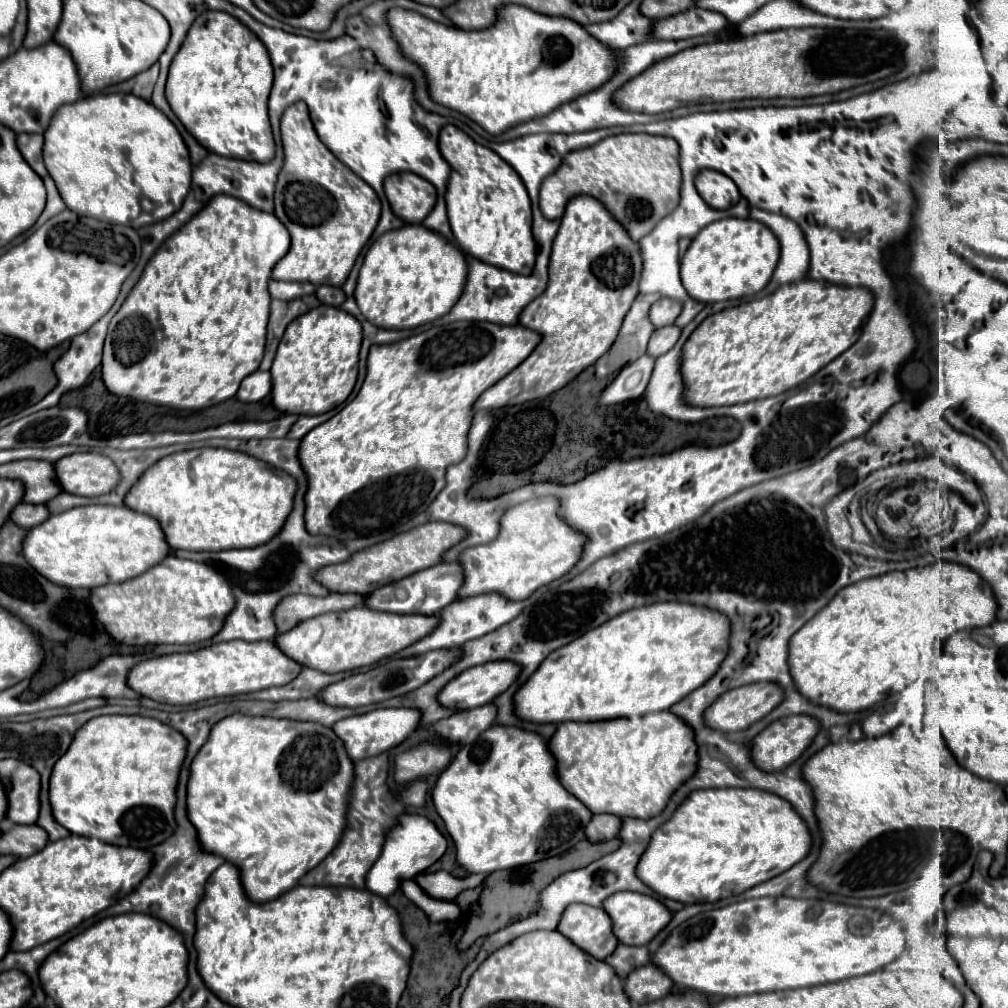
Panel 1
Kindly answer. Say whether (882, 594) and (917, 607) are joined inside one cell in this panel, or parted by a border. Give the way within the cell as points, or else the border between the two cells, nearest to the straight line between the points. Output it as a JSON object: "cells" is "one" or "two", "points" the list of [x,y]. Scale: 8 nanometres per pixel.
{"cells":"one","points":[[899,602]]}

